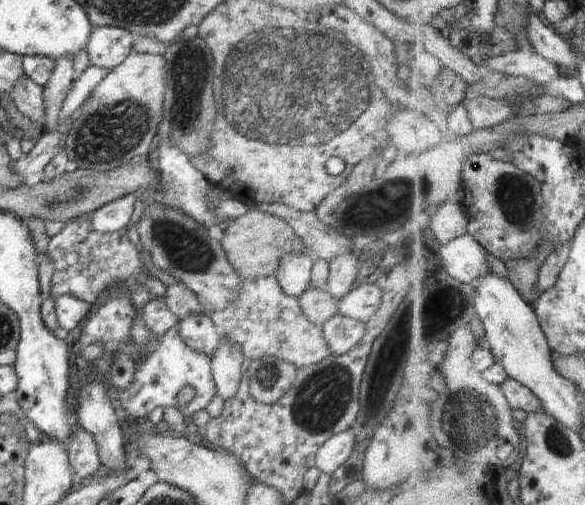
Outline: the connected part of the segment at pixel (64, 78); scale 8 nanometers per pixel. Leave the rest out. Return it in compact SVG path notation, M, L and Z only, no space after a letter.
M71 56L58 57L55 60L55 67L49 83L44 87L43 103L47 118L45 133L56 131L55 124L62 108L62 102L64 102L77 75L77 71L74 69L74 58Z

